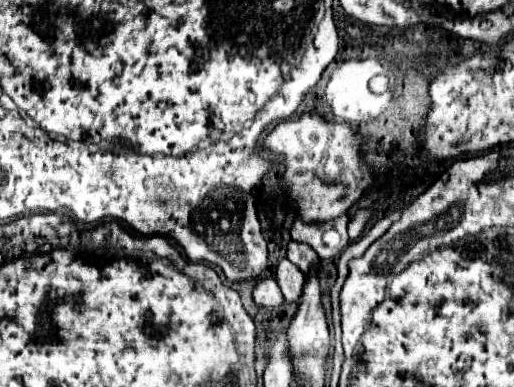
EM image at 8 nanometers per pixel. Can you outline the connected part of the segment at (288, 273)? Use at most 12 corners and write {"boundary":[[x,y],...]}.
{"boundary":[[287,258],[277,266],[277,284],[289,304],[299,302],[307,276]]}

